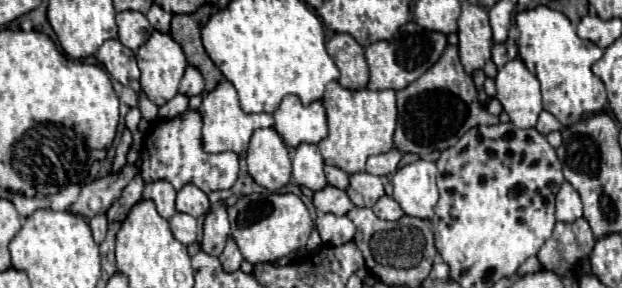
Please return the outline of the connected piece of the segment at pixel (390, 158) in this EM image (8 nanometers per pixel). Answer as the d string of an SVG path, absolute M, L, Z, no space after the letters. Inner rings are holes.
M394 148L386 154L378 154L378 156L370 156L368 162L366 162L366 172L370 174L376 174L376 176L388 176L388 174L394 174L396 168L398 168L398 162L400 162L402 154Z

